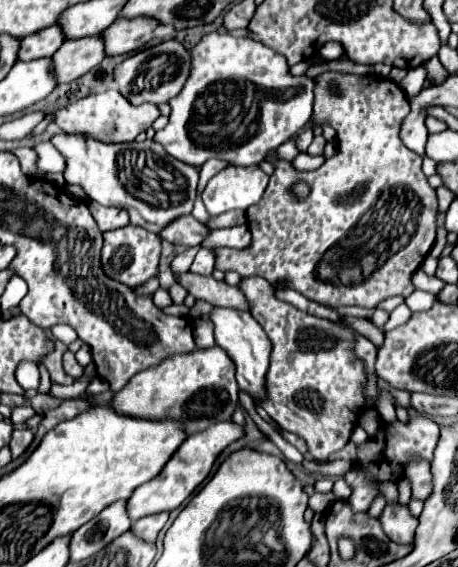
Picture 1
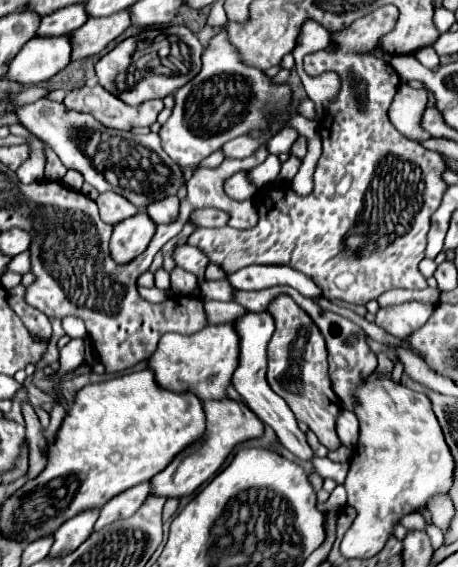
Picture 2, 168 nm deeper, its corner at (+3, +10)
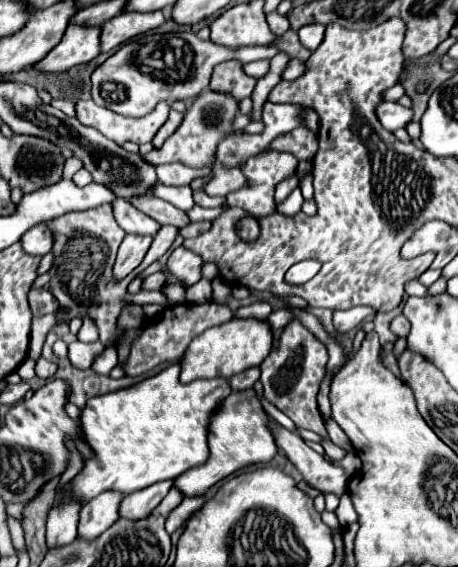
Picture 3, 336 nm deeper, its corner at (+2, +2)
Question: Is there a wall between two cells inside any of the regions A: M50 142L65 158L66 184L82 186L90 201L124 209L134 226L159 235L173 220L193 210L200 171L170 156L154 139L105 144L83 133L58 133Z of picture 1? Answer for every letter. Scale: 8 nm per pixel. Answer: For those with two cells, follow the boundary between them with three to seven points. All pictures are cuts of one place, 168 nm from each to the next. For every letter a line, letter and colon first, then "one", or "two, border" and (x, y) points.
A: one

